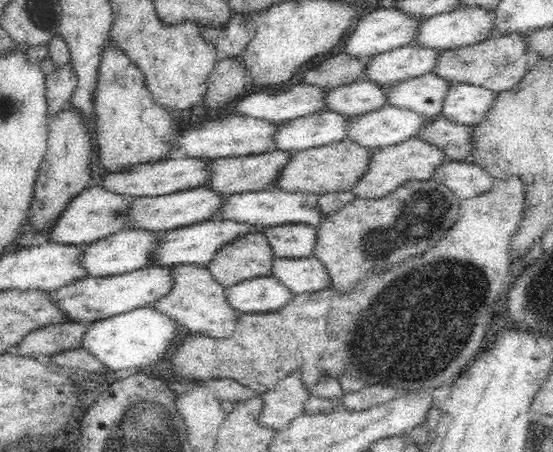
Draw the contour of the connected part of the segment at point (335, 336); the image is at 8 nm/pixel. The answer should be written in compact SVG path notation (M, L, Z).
M518 176L509 177L506 181L495 181L490 191L476 197L459 200L460 209L458 209L456 221L450 225L450 229L440 239L440 243L430 247L430 251L424 251L420 257L406 259L406 261L402 261L398 265L388 265L388 267L382 268L374 267L353 286L351 291L343 294L338 293L334 287L312 293L304 292L303 294L295 295L286 307L282 307L282 311L265 314L241 314L237 319L237 334L233 338L216 339L184 332L184 336L181 337L176 349L174 349L174 353L167 359L170 361L172 369L178 371L182 377L186 377L188 382L194 383L200 380L230 378L253 389L258 395L263 394L266 390L271 390L280 379L292 373L292 371L300 371L302 386L308 391L311 391L318 383L318 380L325 377L339 378L345 373L362 379L368 386L382 385L390 387L394 389L394 395L398 396L402 395L402 393L420 392L418 389L422 389L422 387L432 389L432 365L444 365L444 361L458 361L458 347L480 347L484 337L486 337L486 327L494 319L492 305L500 299L500 295L504 291L504 281L508 277L508 265L510 265L508 245L510 245L510 239L516 233L516 227L520 223L523 211L522 203L524 203L524 186Z

